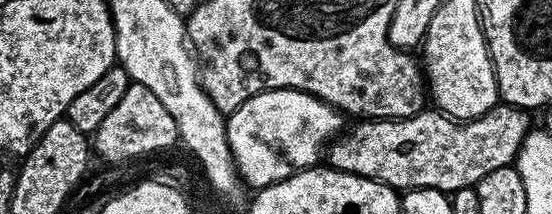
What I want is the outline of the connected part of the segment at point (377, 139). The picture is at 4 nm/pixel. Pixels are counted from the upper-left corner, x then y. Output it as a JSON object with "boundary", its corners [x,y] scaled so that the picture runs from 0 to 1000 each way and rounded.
{"boundary":[[[904,477],[866,561],[841,570],[790,514],[764,514],[736,561],[661,551],[594,678],[592,766],[616,804],[692,841],[721,888],[786,879],[819,907],[833,879],[862,869],[882,813],[920,785],[935,752],[951,636],[962,612],[958,542],[949,505]]]}

